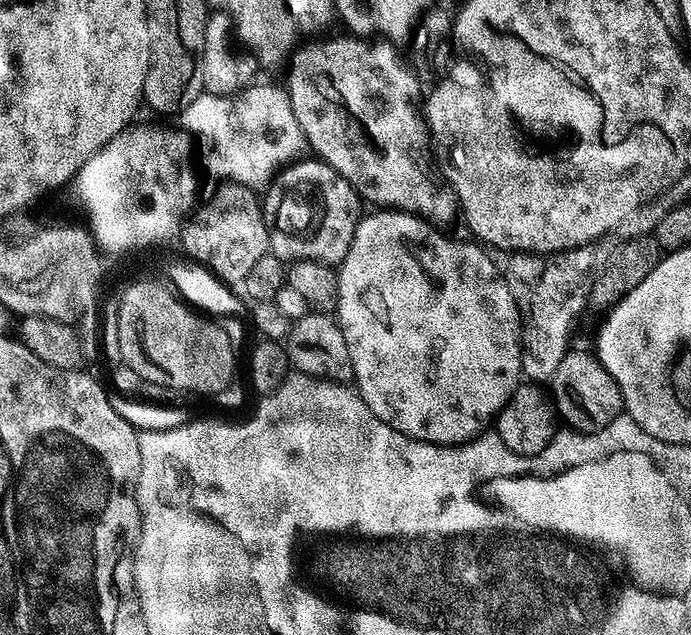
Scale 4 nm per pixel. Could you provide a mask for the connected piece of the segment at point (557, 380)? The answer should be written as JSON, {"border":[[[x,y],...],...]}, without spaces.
{"border":[[[570,350],[566,358],[562,358],[562,366],[554,370],[550,381],[550,399],[557,417],[563,423],[565,420],[571,431],[585,434],[602,430],[614,417],[621,415],[624,407],[624,399],[614,378],[591,351]]]}

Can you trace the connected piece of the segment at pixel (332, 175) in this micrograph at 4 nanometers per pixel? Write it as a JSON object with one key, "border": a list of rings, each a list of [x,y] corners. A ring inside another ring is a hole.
{"border":[[[301,158],[281,169],[262,196],[264,220],[268,223],[268,247],[279,260],[309,260],[339,266],[354,242],[354,230],[362,215],[362,201],[352,183],[343,180],[330,165],[319,158]]]}

